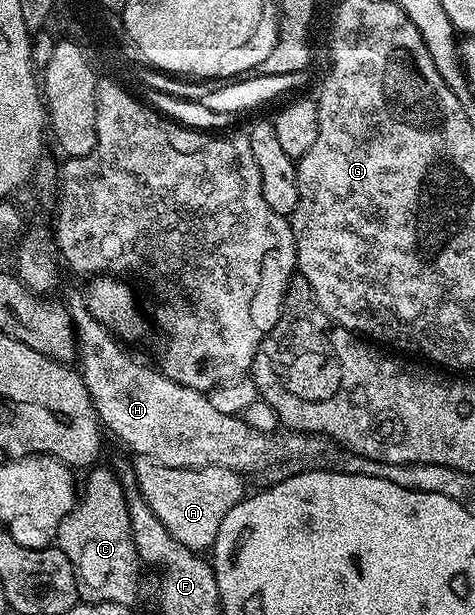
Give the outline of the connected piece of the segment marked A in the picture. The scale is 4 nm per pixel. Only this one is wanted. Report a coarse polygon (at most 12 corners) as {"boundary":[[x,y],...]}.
{"boundary":[[132,468],[141,498],[189,550],[212,551],[247,494],[231,468]]}

